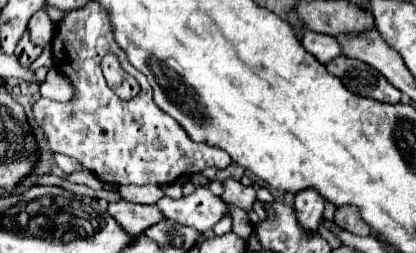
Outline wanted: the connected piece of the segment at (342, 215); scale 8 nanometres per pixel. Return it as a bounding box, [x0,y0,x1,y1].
[334,206,372,236]

